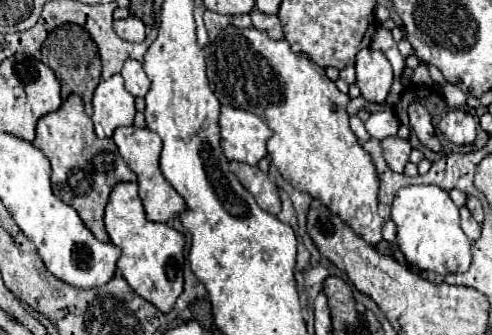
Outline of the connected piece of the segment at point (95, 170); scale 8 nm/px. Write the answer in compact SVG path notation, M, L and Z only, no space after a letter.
M69 95L69 99L61 105L59 111L49 113L37 123L37 137L33 141L37 149L45 153L51 161L53 173L53 193L71 205L85 227L103 243L109 241L109 235L103 225L103 211L109 201L111 189L121 181L135 181L135 173L127 167L123 157L117 151L117 145L111 139L97 139L93 131L93 121L83 109L83 101L79 95Z

